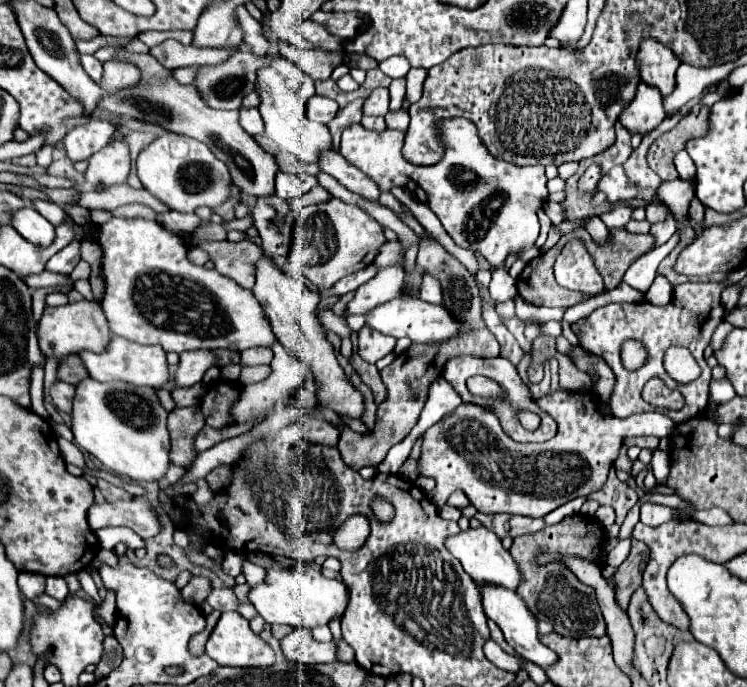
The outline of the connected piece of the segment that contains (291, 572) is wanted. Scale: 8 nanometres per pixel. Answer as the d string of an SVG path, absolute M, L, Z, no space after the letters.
M299 564L295 568L271 568L263 584L257 584L249 592L251 604L257 608L267 624L287 624L291 628L305 626L309 630L317 626L329 626L331 620L343 620L349 606L349 590L341 580L325 578L317 568Z

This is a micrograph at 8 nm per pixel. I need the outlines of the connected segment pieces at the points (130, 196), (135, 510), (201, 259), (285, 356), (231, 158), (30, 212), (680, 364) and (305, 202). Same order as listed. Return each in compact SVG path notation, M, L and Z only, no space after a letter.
M119 184L113 188L107 188L105 192L79 192L77 194L77 202L73 202L75 206L81 206L89 211L105 210L113 212L119 206L125 204L143 204L153 208L155 212L165 212L165 204L157 202L157 198L153 198L147 190L135 190L129 188L127 184Z
M133 498L117 504L109 504L109 502L93 504L89 508L87 520L93 530L105 526L127 526L135 530L143 540L155 536L161 530L157 512L151 508L149 502L141 498Z
M191 247L188 251L188 259L195 265L203 266L209 261L209 255L199 247Z
M273 344L273 362L271 362L271 374L269 378L265 378L263 382L255 382L255 384L247 384L241 390L241 396L235 400L233 408L231 408L231 416L235 424L247 424L249 420L257 420L261 416L265 416L269 410L275 410L279 406L287 406L297 392L303 388L303 380L307 374L305 364L301 364L295 356L289 356L289 352L285 352L285 348L281 348L281 344Z
M121 50L115 58L119 60L133 60L141 68L141 82L139 86L125 90L117 96L103 96L99 108L105 108L109 112L115 112L119 116L133 116L137 120L145 120L151 124L159 124L167 128L169 132L185 134L191 138L201 140L203 144L209 144L213 154L229 164L229 172L233 176L233 184L237 184L245 194L251 196L267 196L273 194L275 186L275 174L277 174L277 164L275 158L265 152L255 138L243 130L239 124L239 110L213 110L209 108L197 88L193 86L183 86L171 78L171 72L163 68L151 54L131 54L127 50Z
M21 208L13 214L11 226L35 246L51 246L55 240L55 226L45 220L35 208Z
M671 346L665 354L665 370L671 374L673 380L677 382L691 382L695 380L701 370L695 362L695 358L691 356L691 352L687 348L681 346Z
M317 186L317 188L309 190L307 194L299 196L297 200L293 200L291 206L295 208L295 212L299 212L301 208L305 208L305 206L309 206L309 204L319 204L319 202L325 202L325 200L327 200L327 190L321 188L321 186Z

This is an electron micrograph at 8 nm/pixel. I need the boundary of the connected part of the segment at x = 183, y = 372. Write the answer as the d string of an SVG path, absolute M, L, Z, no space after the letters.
M191 350L191 352L185 352L181 354L181 362L179 362L179 370L177 370L177 386L191 386L191 384L197 384L203 380L203 374L211 368L211 366L217 366L217 356L211 352L211 350Z

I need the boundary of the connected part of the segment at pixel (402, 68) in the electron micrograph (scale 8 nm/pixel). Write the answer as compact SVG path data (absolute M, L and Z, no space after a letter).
M391 56L383 62L379 62L379 70L387 74L389 78L405 78L409 72L409 62L403 56Z

